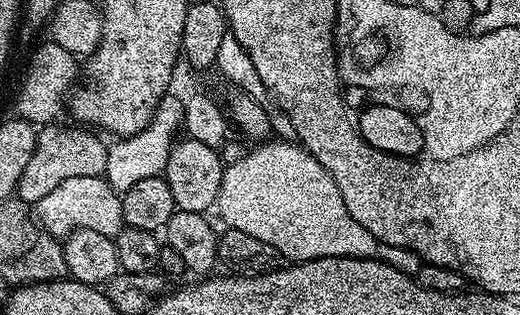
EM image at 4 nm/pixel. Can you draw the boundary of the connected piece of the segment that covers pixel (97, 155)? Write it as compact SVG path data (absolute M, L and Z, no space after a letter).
M43 124L37 132L34 156L22 173L16 194L17 198L29 205L39 203L42 197L46 197L55 186L60 185L67 178L78 175L101 176L105 172L108 159L105 143L103 144L94 135L96 133L87 128L78 125L66 127L62 124Z

